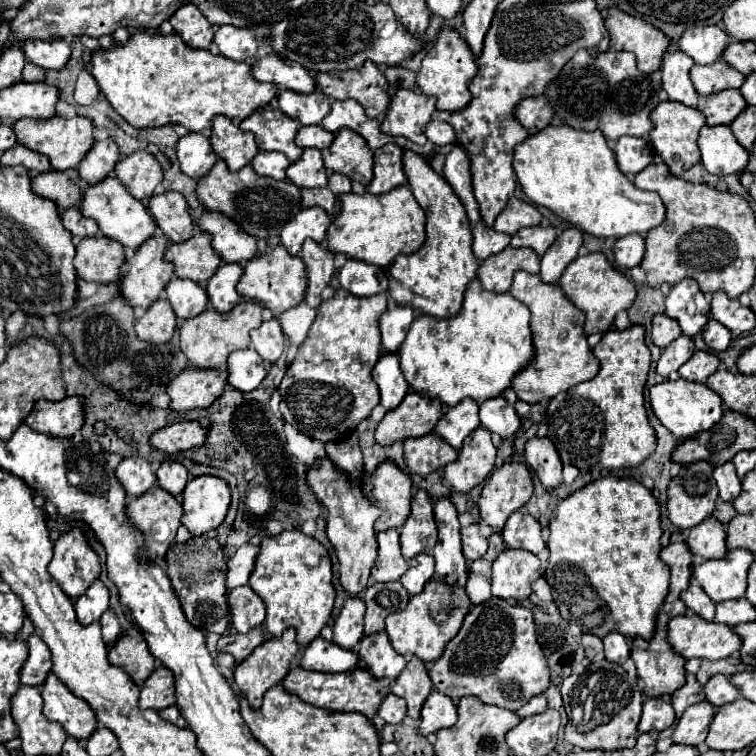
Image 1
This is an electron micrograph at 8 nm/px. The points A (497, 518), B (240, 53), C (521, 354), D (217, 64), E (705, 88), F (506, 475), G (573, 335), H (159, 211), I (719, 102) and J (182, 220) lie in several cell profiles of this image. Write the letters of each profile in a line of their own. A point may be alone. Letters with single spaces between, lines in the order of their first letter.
A F
B
C
D
E
G
H J
I

